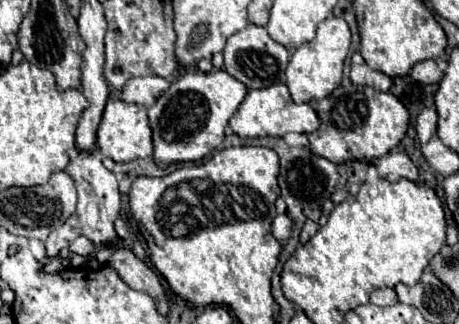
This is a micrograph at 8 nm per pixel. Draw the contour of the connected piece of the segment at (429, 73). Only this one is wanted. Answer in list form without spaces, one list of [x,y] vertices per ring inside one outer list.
[[[429,59],[429,61],[421,61],[417,63],[413,69],[411,69],[411,77],[417,81],[417,83],[439,83],[439,79],[443,77],[443,71],[439,69],[439,65]]]

